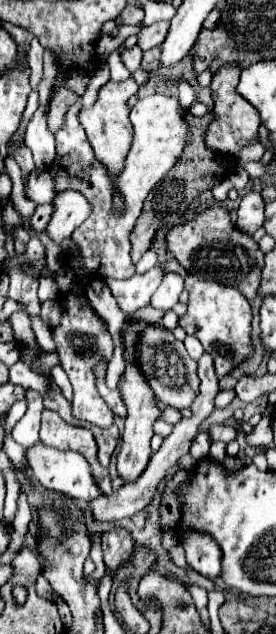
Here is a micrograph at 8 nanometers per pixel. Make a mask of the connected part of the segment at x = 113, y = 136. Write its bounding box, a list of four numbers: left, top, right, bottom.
[79,78,137,180]

